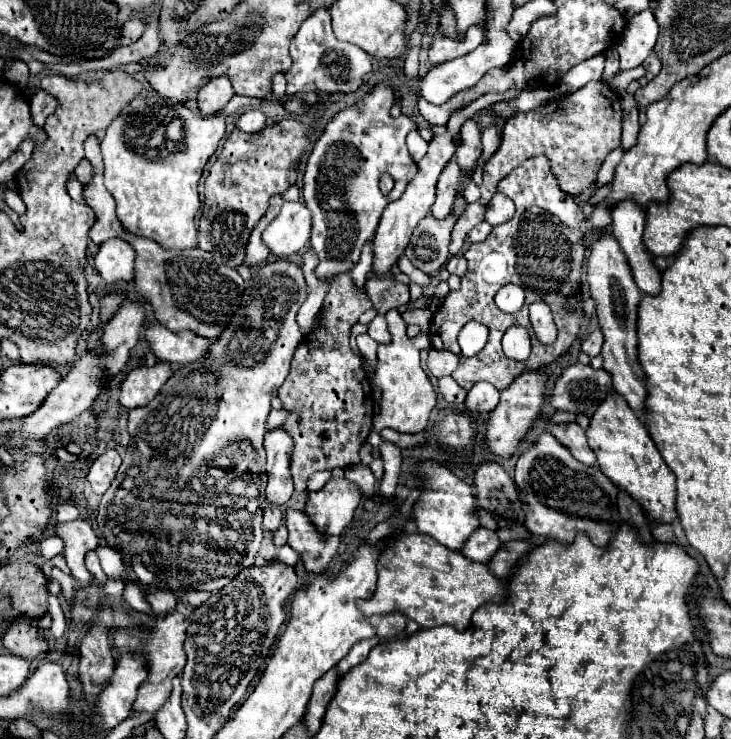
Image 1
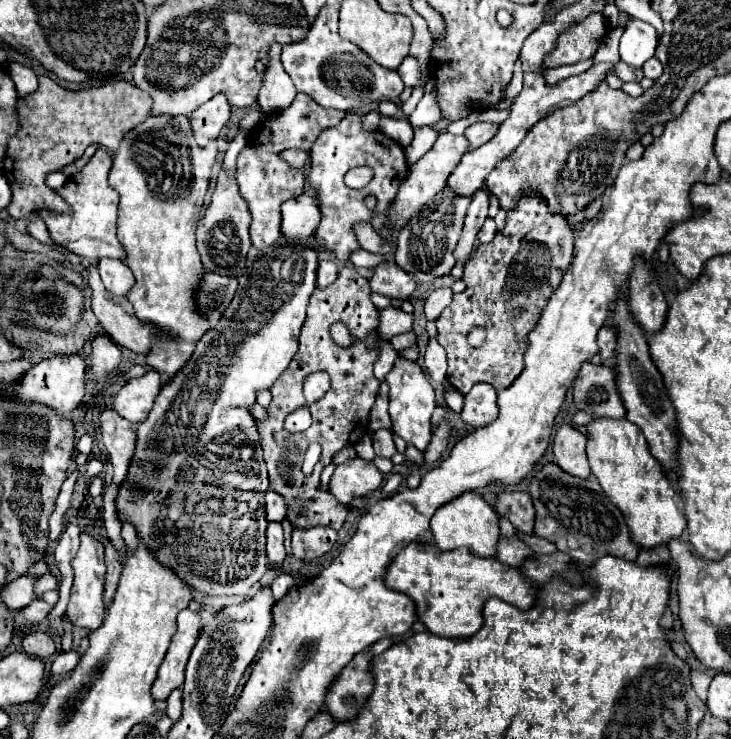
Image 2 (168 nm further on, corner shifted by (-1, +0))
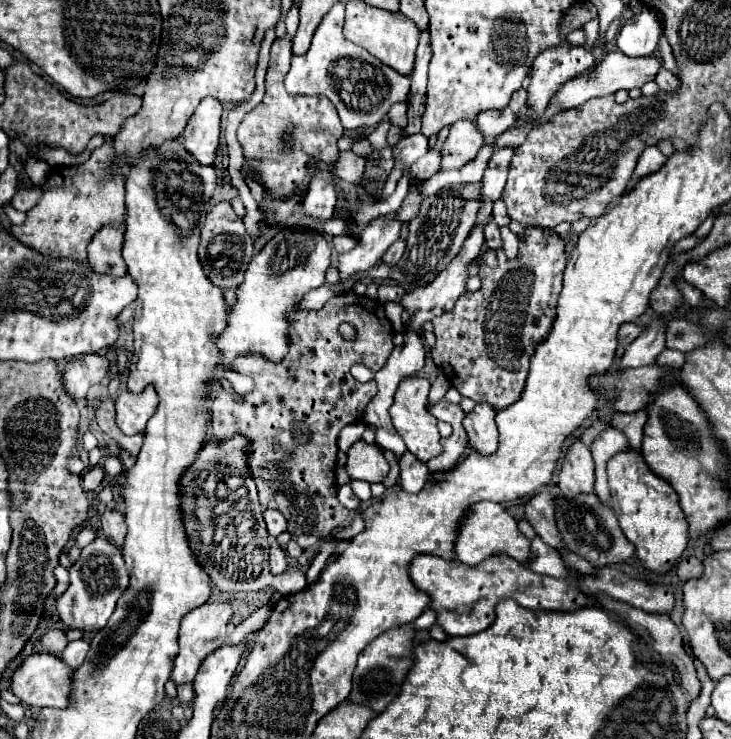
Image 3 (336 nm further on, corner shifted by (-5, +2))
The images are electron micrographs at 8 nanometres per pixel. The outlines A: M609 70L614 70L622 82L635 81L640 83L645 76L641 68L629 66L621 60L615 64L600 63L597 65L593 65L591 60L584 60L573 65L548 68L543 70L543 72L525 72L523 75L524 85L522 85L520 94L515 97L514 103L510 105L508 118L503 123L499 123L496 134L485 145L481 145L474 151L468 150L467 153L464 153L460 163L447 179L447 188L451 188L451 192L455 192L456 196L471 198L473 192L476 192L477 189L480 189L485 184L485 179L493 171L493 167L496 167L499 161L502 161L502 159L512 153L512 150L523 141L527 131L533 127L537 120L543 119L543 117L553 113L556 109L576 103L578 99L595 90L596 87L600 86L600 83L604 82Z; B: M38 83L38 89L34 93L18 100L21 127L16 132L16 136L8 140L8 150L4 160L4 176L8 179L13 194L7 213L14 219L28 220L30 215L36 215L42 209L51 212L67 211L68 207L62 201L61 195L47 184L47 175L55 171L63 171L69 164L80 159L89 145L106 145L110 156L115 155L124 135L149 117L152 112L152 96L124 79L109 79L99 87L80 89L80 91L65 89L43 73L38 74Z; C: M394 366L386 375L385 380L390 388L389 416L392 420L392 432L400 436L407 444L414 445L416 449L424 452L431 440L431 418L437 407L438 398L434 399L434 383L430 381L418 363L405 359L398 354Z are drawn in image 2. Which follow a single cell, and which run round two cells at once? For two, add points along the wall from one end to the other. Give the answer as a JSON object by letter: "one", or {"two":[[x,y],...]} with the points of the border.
{"A":{"two":[[592,63],[586,70],[554,83],[546,83],[542,76],[543,72]]},"B":"one","C":"one"}

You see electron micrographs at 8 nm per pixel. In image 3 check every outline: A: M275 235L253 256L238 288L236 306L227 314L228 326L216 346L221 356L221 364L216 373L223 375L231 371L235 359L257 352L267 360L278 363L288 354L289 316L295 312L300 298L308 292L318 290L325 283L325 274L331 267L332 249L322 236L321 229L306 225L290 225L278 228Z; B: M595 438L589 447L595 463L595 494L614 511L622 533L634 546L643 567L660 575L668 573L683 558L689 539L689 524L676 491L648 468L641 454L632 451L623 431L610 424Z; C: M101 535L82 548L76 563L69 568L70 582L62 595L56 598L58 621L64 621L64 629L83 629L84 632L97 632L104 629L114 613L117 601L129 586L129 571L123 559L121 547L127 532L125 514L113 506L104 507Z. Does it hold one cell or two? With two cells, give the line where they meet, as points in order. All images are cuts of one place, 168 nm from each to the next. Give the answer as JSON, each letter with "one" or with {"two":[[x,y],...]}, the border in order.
{"A":"one","B":{"two":[[630,448],[618,452],[606,464],[610,504]]},"C":{"two":[[101,535],[107,537],[120,549]]}}

